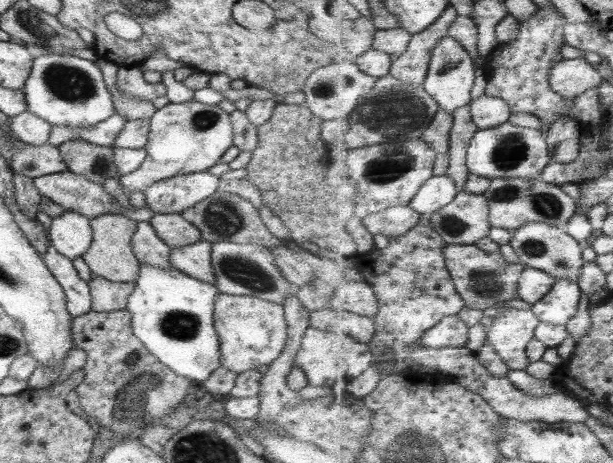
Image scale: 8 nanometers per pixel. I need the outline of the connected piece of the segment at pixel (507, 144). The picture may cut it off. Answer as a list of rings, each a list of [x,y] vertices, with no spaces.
[[[505,122],[499,128],[479,130],[469,146],[468,163],[471,174],[496,179],[541,178],[552,162],[548,138],[539,129]]]

